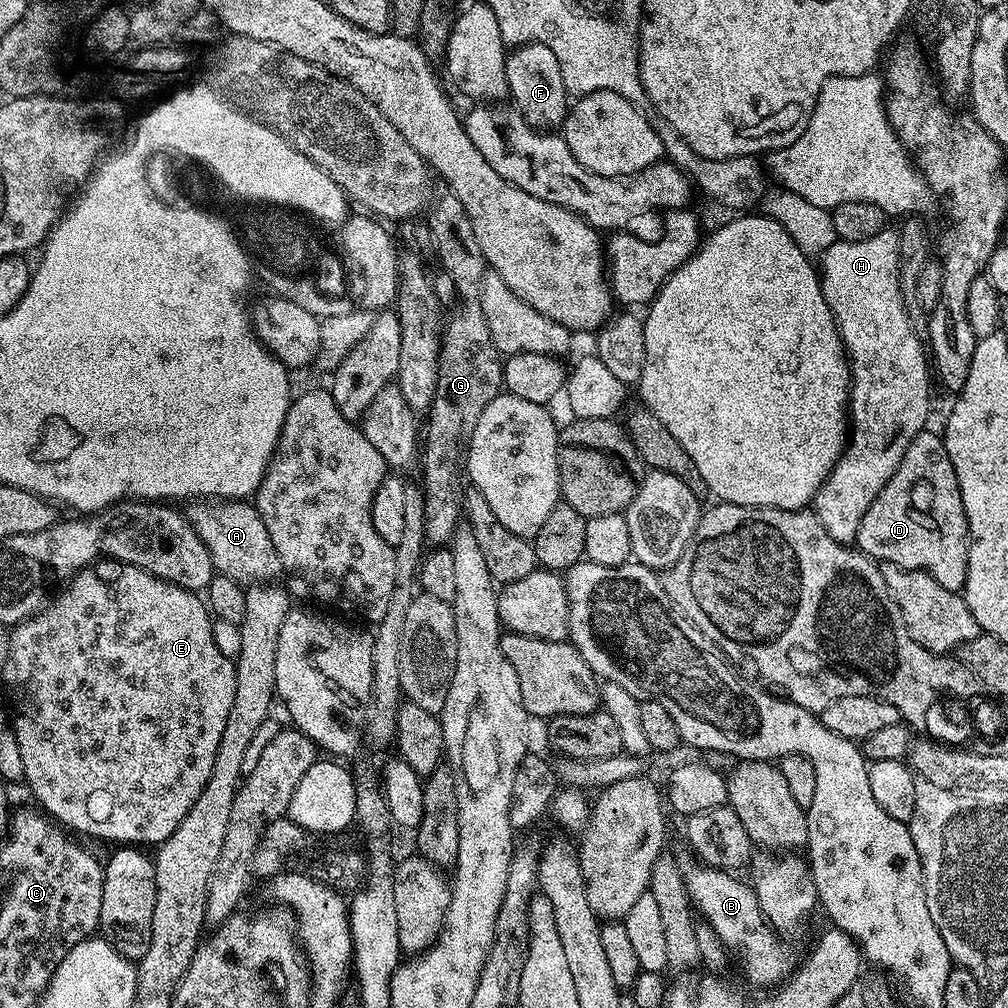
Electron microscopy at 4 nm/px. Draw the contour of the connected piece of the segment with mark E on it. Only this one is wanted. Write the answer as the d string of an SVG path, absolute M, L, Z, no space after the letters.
M131 566L121 568L124 569L109 584L98 573L92 572L96 570L77 572L71 580L67 581L66 587L63 589L65 592L53 604L52 601L45 603L43 608L39 609L35 614L29 615L32 616L29 620L27 618L21 619L11 629L8 637L8 660L2 666L4 688L8 691L9 698L12 699L13 713L11 712L10 723L12 731L16 733L18 750L22 754L23 783L25 785L28 784L29 790L36 795L37 802L35 801L35 803L57 824L71 830L73 833L79 834L81 837L93 836L96 840L117 840L115 843L120 846L148 846L144 844L159 846L166 838L170 838L170 834L174 834L174 830L178 830L182 818L186 818L186 814L190 814L190 806L194 806L194 802L198 802L198 794L202 794L202 786L206 786L206 781L210 778L210 770L214 770L214 754L218 750L218 742L222 738L222 730L226 730L226 717L230 715L230 706L234 706L236 665L230 658L226 658L226 654L222 654L222 650L218 650L218 642L214 642L214 634L212 633L213 617L210 615L207 603L197 593L186 590L177 584L171 584L168 580L160 580L157 576L145 572L142 568L133 568Z

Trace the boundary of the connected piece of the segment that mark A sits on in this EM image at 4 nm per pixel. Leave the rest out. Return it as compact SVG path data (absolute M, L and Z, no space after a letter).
M208 498L203 502L189 503L186 515L202 542L206 542L213 569L219 575L251 586L275 581L276 575L284 572L284 564L278 558L278 550L274 550L274 542L270 542L270 534L266 534L266 526L255 503Z

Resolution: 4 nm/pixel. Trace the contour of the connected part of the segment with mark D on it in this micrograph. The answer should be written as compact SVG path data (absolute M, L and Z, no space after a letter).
M931 430L919 432L910 442L906 454L902 454L902 462L898 462L898 470L882 486L878 498L866 510L862 518L862 526L858 526L855 547L865 556L871 556L881 565L893 564L910 570L928 572L938 582L938 586L946 586L946 590L963 593L968 569L968 523L966 510L962 506L962 494L958 490L958 478L954 474L954 462L950 462L950 454L946 454L946 446L939 435Z

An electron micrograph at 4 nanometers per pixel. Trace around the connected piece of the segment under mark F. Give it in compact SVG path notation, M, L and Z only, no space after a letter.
M530 43L519 45L509 51L506 78L509 97L513 105L526 118L528 125L547 132L559 129L563 125L570 107L570 93L562 81L558 58L550 48L543 47L541 43Z

